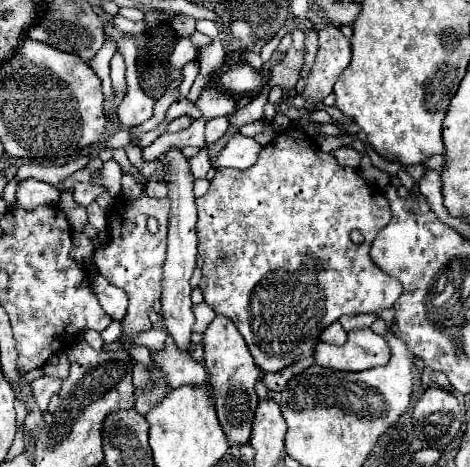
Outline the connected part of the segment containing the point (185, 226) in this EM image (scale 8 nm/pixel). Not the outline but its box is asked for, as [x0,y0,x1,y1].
[161,149,197,353]

